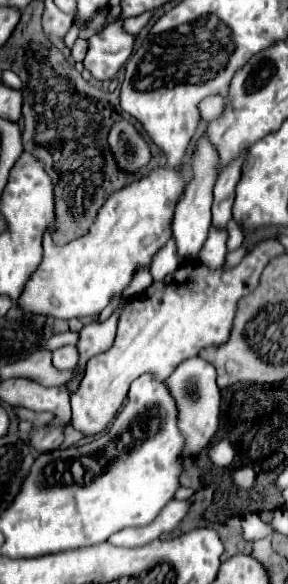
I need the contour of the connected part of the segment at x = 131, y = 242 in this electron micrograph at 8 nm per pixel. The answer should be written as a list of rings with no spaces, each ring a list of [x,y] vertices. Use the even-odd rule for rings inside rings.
[[[188,159],[180,171],[152,171],[146,179],[114,193],[100,209],[88,235],[66,245],[54,245],[50,233],[46,231],[42,238],[42,263],[30,275],[22,295],[18,297],[20,309],[24,309],[24,313],[64,321],[100,315],[110,297],[122,293],[134,271],[142,265],[150,265],[152,255],[170,237],[172,209],[176,207],[180,193],[184,193],[188,177],[192,177]]]

